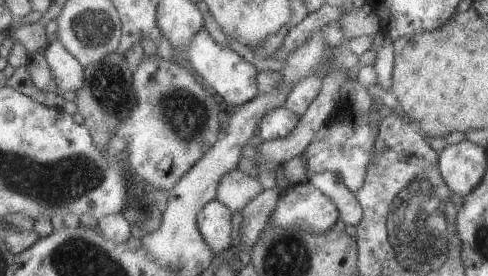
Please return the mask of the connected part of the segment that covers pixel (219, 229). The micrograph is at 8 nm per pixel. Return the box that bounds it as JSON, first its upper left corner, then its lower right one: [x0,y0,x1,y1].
[197,199,233,254]

